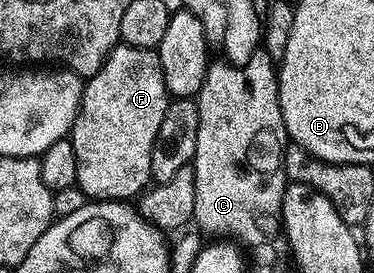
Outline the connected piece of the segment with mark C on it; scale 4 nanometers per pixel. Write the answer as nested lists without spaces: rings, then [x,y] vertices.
[[[263,51],[253,53],[244,65],[219,60],[209,64],[206,79],[195,98],[198,107],[198,147],[191,163],[194,171],[194,221],[206,232],[235,239],[241,246],[264,245],[276,236],[279,238],[282,233],[280,212],[286,188],[284,151],[290,144],[280,110],[278,69],[271,55]]]

